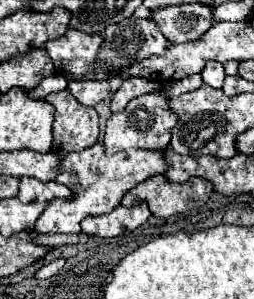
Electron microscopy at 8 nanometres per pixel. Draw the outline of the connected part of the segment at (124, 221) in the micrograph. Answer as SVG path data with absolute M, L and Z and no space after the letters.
M145 202L133 204L133 206L117 206L113 212L103 216L91 216L81 222L81 230L87 234L95 234L101 238L107 236L119 236L123 232L131 232L137 226L141 226L151 216Z

